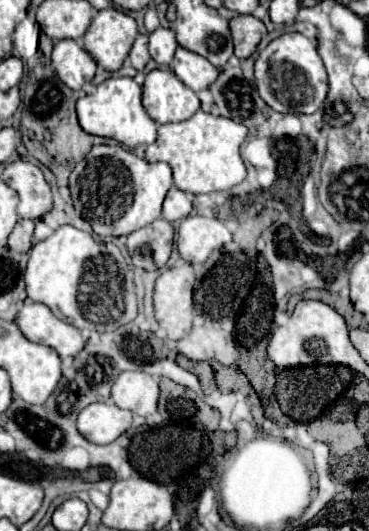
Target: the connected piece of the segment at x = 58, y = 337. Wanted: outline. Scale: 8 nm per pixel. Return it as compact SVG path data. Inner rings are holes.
M28 301L20 309L16 317L16 325L20 327L20 331L28 341L56 349L56 353L62 359L78 355L84 347L84 339L80 331L74 325L56 319L52 311L42 303Z

